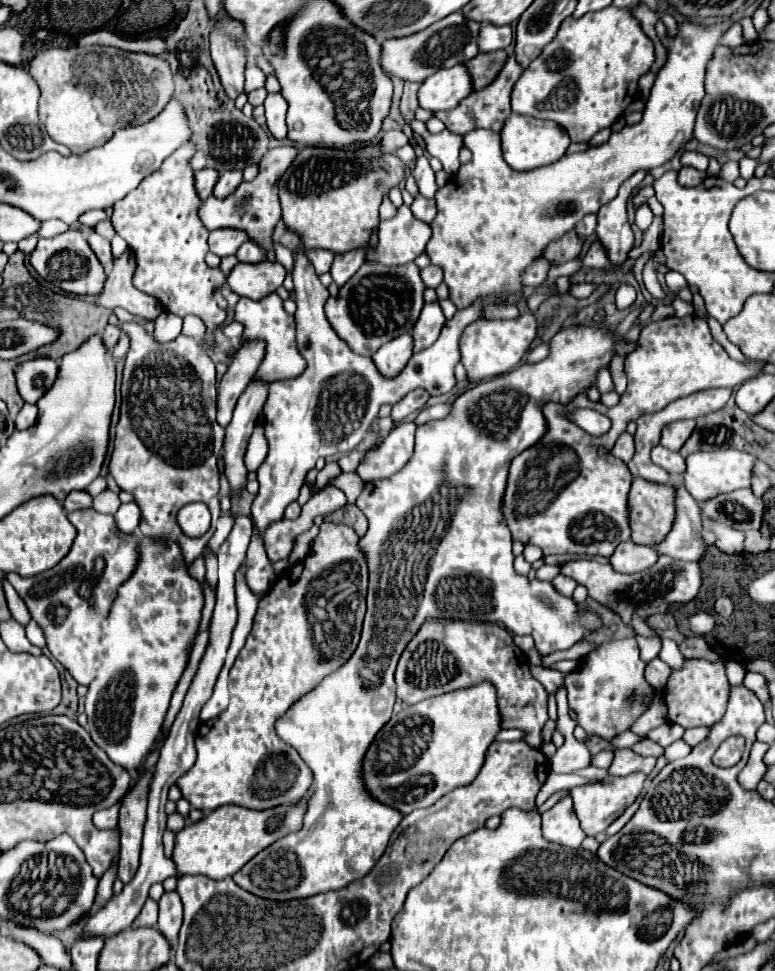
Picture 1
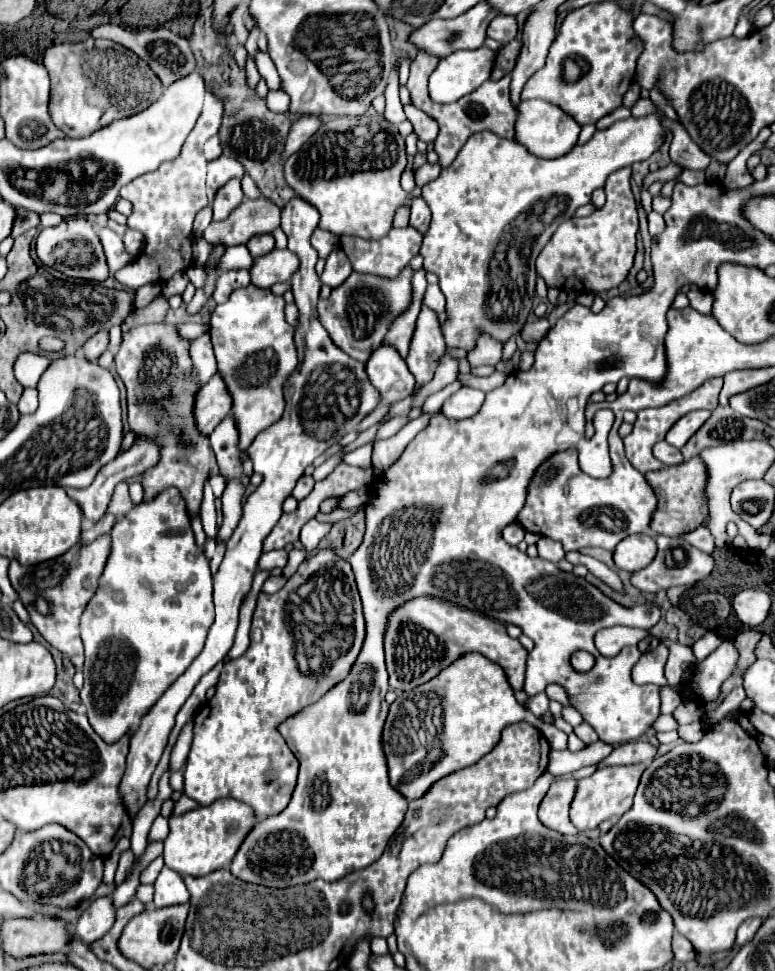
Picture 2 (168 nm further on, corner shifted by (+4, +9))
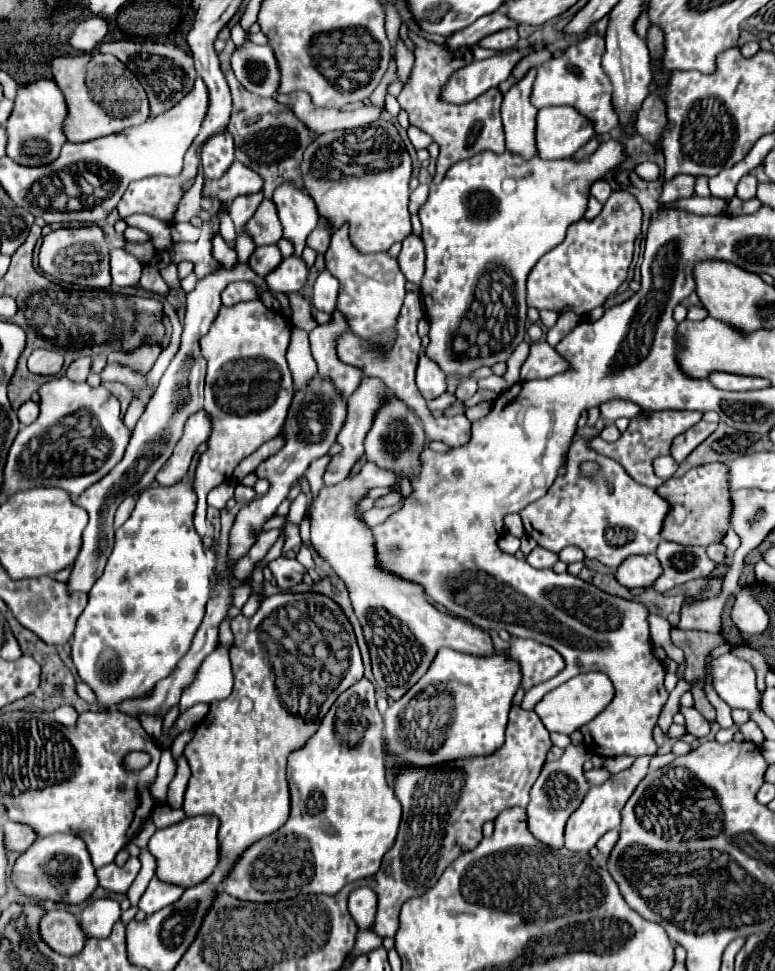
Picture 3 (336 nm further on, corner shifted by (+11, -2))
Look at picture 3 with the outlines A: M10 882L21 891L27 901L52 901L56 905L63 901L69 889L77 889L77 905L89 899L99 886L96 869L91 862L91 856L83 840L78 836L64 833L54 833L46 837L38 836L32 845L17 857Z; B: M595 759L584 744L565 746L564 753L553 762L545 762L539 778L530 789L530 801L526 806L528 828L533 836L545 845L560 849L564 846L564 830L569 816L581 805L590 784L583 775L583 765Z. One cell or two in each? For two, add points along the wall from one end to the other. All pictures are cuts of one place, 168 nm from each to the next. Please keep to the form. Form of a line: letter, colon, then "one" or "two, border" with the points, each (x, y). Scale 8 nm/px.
A: one
B: one

